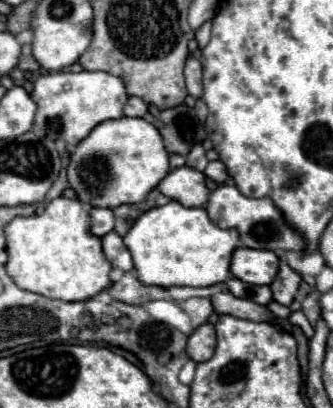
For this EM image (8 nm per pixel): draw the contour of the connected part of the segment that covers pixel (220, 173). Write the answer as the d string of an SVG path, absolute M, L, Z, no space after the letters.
M210 161L208 167L204 169L204 175L216 183L224 183L228 173L226 173L226 165L222 161Z

